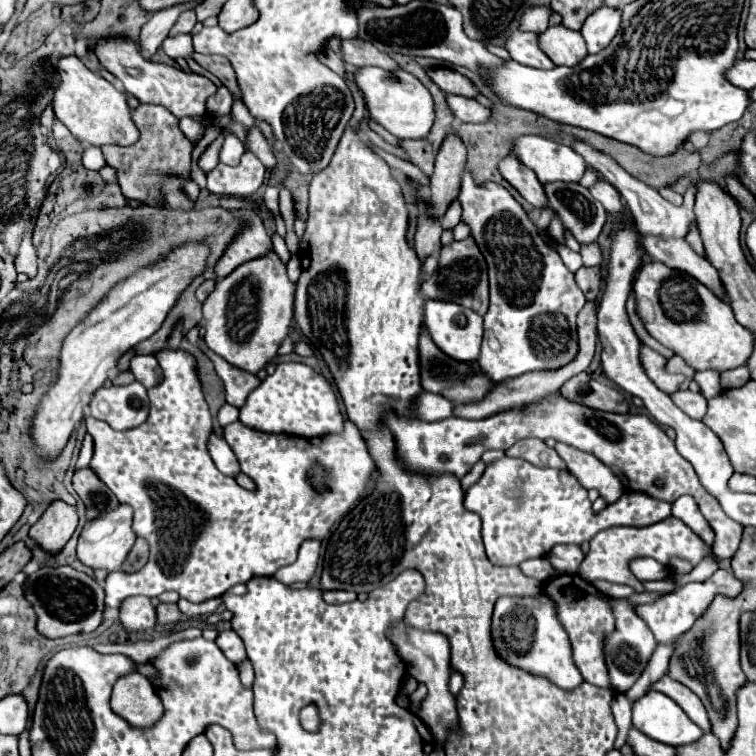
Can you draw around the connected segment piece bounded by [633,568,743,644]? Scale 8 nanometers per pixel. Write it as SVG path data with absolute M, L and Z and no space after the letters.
M719 568L711 578L707 578L705 582L691 582L685 584L683 588L679 588L677 592L671 592L663 598L659 598L657 602L651 604L635 604L635 614L645 620L645 624L651 628L651 632L655 634L655 640L659 644L671 644L681 632L687 632L695 618L709 606L709 602L713 600L715 594L725 594L725 596L737 596L741 592L741 582L727 570Z

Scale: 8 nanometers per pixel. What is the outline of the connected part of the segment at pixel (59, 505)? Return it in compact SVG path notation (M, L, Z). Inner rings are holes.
M55 500L45 514L31 526L29 536L37 540L39 546L43 546L49 552L59 552L69 538L73 536L75 528L79 524L79 516L75 506Z

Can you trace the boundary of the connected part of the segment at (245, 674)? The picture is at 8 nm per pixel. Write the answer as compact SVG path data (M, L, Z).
M243 660L238 666L239 674L241 674L241 682L246 687L251 687L253 683L253 668L249 664L249 660Z

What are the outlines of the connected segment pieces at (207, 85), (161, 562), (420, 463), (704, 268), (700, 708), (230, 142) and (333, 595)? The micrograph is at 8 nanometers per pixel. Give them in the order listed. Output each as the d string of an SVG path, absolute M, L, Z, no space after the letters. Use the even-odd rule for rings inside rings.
M101 40L97 44L95 52L97 52L97 58L103 64L103 68L107 68L115 78L119 78L125 84L127 94L133 94L141 104L165 106L177 118L205 116L207 114L205 102L209 96L213 96L217 92L217 86L205 76L143 58L139 48L135 44L131 44L131 40L113 40L113 42Z
M159 350L155 354L155 358L159 360L161 368L163 368L163 382L157 386L157 388L151 388L149 390L149 398L151 398L151 412L149 412L149 418L145 424L133 428L133 430L125 430L125 432L115 432L109 424L101 422L101 420L95 420L95 418L87 418L87 432L93 436L93 442L95 442L95 454L91 458L91 464L89 468L101 478L101 482L107 484L107 488L117 496L117 500L121 504L129 504L133 508L133 530L137 536L145 538L149 542L149 562L135 574L125 574L125 572L111 572L105 580L105 604L109 608L119 608L121 602L125 598L131 598L131 596L147 596L147 598L157 598L159 594L167 592L167 590L175 590L181 598L187 598L189 602L205 602L209 598L217 598L217 596L223 596L231 586L239 584L239 582L247 582L249 578L253 576L273 576L281 566L287 566L287 564L293 564L297 560L297 552L301 548L301 544L305 540L325 540L331 536L333 528L365 498L365 486L371 478L371 474L375 472L375 460L371 458L369 454L369 448L367 448L367 442L361 434L361 430L351 422L347 420L345 424L345 430L337 436L321 436L321 438L313 438L313 440L305 440L301 436L285 436L285 434L267 434L267 432L259 432L259 430L251 430L247 426L243 426L241 422L233 422L229 426L225 426L225 440L227 444L231 446L231 450L237 454L237 460L241 464L241 472L249 474L249 478L255 482L255 490L245 490L241 488L235 478L229 478L229 476L223 476L215 462L211 460L209 456L209 450L207 450L207 444L209 444L209 436L213 434L211 430L211 414L209 414L209 408L207 408L207 402L205 402L205 396L203 396L203 386L201 386L201 380L199 380L199 372L197 372L197 360L195 356L191 356L189 352L185 350ZM319 464L323 468L323 474L325 474L325 482L327 486L319 486L315 480L313 480L313 466Z
M545 398L541 402L529 404L527 408L501 412L485 420L465 420L451 416L439 422L423 422L417 418L401 416L395 410L387 410L385 426L395 438L395 456L401 468L407 474L423 478L435 478L443 474L463 478L485 450L507 450L523 438L555 438L557 442L597 456L623 482L625 490L641 490L663 502L675 502L683 494L693 496L701 514L715 530L717 556L731 558L739 550L743 526L723 512L719 500L713 500L713 496L701 486L697 472L693 470L689 460L685 460L677 452L675 442L649 416L611 414L583 408L581 404L569 404L565 398ZM657 480L661 480L663 484L657 486Z
M645 236L643 248L653 260L663 262L669 268L687 272L689 276L697 278L703 286L707 286L715 296L727 302L727 292L719 278L719 272L713 268L713 264L709 264L705 256L699 256L685 240L657 240L653 236Z
M663 676L653 688L659 690L659 692L663 692L663 694L667 694L669 698L673 698L673 700L685 710L685 714L687 714L697 726L703 728L703 732L709 732L709 730L711 730L711 720L709 720L709 714L707 714L705 706L701 704L701 700L699 700L687 686L683 686L683 684L679 684L679 682L671 680L669 676Z
M226 132L225 144L223 144L223 148L221 148L221 162L223 162L223 164L237 164L243 152L245 152L243 142L235 135Z
M325 590L325 592L323 592L323 598L325 598L327 602L341 604L341 602L351 602L351 600L355 600L355 594L353 594L353 592L345 592L345 590Z

